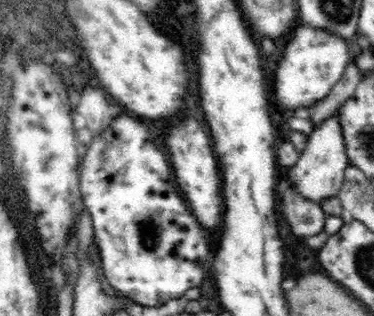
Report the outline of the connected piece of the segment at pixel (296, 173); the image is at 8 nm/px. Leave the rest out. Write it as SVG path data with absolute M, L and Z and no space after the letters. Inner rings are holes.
M336 114L336 117L326 119L309 134L306 148L299 153L299 159L289 170L288 180L291 181L287 184L292 186L302 198L320 205L322 200L332 198L332 196L336 197L340 192L342 182L344 182L344 172L349 164L347 145L343 139L342 123L340 123L338 114Z

